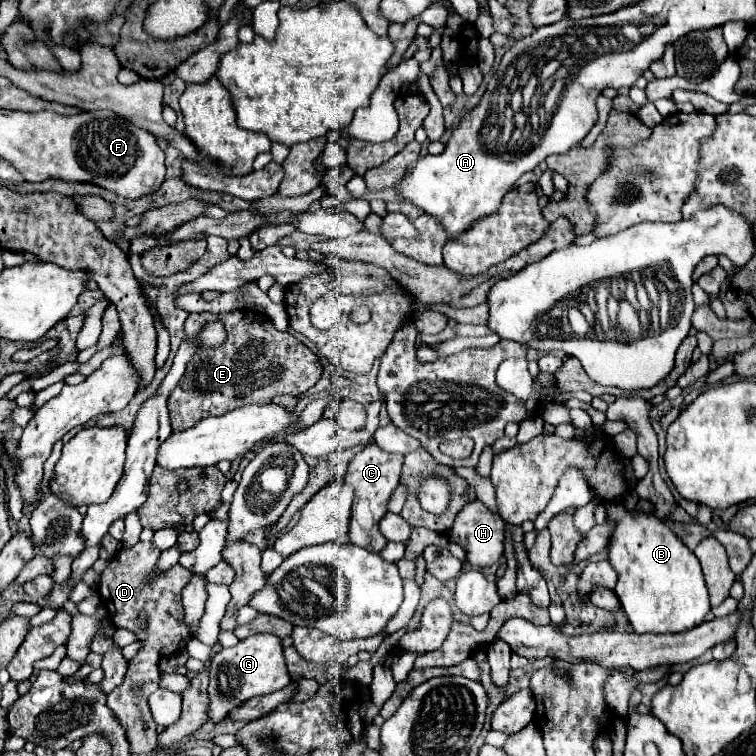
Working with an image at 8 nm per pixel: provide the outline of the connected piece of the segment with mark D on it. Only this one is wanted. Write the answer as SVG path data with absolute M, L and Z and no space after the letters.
M138 542L132 548L122 548L118 554L112 556L110 564L102 572L102 582L98 586L98 594L108 610L110 622L116 628L126 628L134 632L138 640L144 642L136 658L130 660L124 682L108 694L108 706L112 708L120 724L126 728L132 754L152 752L158 746L156 722L152 720L148 708L148 696L154 690L158 690L158 682L160 682L158 662L162 656L172 656L180 646L180 640L191 639L188 635L188 624L184 624L180 592L188 584L192 574L180 564L176 564L172 570L154 578L152 584L146 584L146 578L152 574L158 558L160 558L160 550L152 542Z

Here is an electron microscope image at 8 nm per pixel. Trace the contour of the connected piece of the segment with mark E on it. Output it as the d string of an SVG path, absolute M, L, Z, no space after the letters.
M246 308L228 314L192 312L184 322L184 340L198 336L200 328L212 320L224 320L228 340L220 348L196 352L196 356L188 362L180 384L172 390L172 396L168 396L170 426L176 432L194 426L202 418L220 416L246 404L270 404L278 394L300 396L320 378L322 368L316 354L290 332L278 332L272 324L268 324L268 316L256 310Z

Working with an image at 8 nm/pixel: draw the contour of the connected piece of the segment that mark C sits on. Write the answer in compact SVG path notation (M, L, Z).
M368 444L364 450L360 450L352 458L352 462L348 466L348 474L346 474L346 482L352 484L352 490L356 492L356 500L352 504L352 522L350 522L350 542L352 544L368 548L370 552L384 550L386 538L378 530L378 522L388 512L386 502L388 502L390 494L394 492L394 488L398 486L400 472L402 472L402 460L404 460L402 456L388 454L388 452L380 450L376 444Z

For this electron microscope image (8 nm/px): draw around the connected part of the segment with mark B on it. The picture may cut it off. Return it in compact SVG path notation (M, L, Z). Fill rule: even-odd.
M622 500L620 502L604 502L606 506L606 520L614 522L614 532L608 542L608 560L612 568L618 574L616 584L616 596L620 598L620 604L632 624L632 628L642 632L684 632L694 628L696 624L704 622L704 616L710 612L708 602L708 590L706 582L700 570L698 558L686 548L686 544L662 522L652 516L652 512L640 512L640 510L626 510Z

